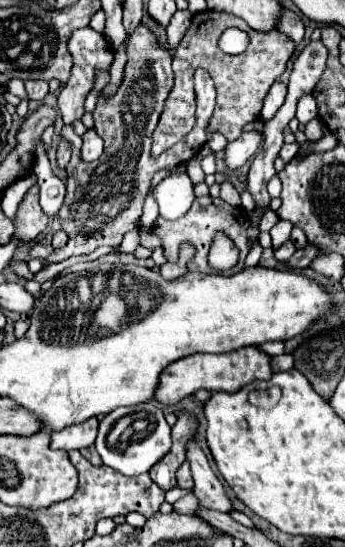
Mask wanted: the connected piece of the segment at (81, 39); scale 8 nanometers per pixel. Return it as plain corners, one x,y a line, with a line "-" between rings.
82,28
82,30
76,30
68,42
68,50
72,54
72,60
74,60
74,66
72,66
72,76
70,80
66,82
66,86
58,92
58,110
61,113
64,124
72,125
76,120
80,120
84,110
84,100
86,100
86,94
92,90
92,84
94,84
94,70
96,68
110,68
112,64
112,48
108,46
108,42
104,40
102,34
94,32
92,28

